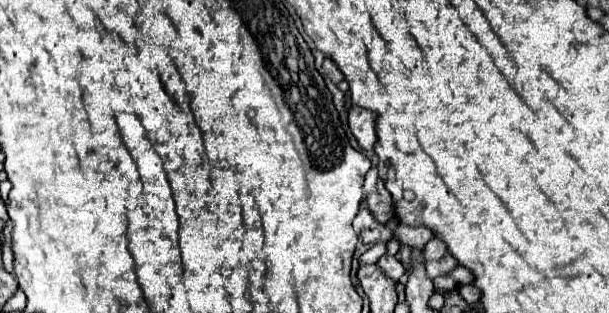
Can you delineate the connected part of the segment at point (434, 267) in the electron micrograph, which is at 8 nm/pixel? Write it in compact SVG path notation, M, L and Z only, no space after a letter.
M447 253L443 259L439 259L439 261L431 261L431 263L427 263L427 275L431 277L431 279L435 279L437 275L445 275L445 273L449 273L449 271L453 271L455 267L457 267L459 263Z

